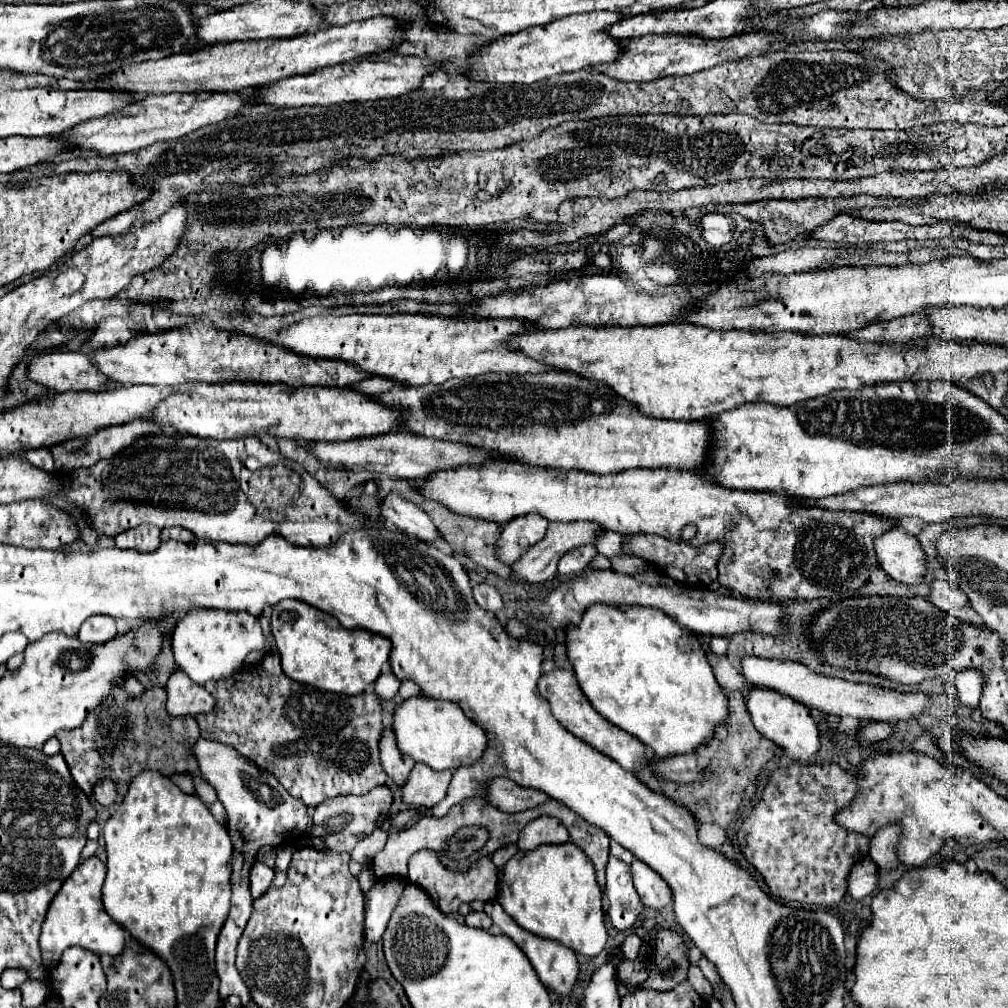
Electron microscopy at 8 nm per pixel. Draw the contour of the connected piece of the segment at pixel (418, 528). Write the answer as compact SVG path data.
M391 492L381 504L381 514L385 516L391 528L403 530L423 542L435 542L443 538L423 508L413 502L401 500L395 492Z

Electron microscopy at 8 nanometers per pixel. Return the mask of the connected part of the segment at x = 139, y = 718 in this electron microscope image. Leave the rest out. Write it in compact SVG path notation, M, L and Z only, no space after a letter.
M115 684L111 694L89 712L81 728L57 732L61 754L75 782L87 796L93 794L95 784L105 778L115 782L117 794L125 796L131 780L143 770L157 770L163 776L199 776L197 762L191 756L191 748L199 736L197 722L193 716L169 716L165 700L165 688L147 688L141 696L129 696L121 684Z

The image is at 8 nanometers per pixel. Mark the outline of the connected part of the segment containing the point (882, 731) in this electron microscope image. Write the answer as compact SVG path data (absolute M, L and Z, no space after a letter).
M869 722L869 726L865 726L863 732L861 732L861 742L867 746L867 744L873 744L873 742L885 740L891 734L893 734L891 724L887 724L887 722Z

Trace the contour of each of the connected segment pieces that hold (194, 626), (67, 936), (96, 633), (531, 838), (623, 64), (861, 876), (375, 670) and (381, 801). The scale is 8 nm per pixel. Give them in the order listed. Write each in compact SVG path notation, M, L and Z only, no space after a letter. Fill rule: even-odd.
M191 610L181 616L171 634L171 650L177 666L197 684L209 680L223 680L241 668L245 656L251 650L269 652L269 644L263 638L259 618L249 616L249 612L219 612L219 610Z
M91 856L83 862L79 862L79 866L73 870L73 874L59 888L57 896L51 900L43 928L41 928L41 938L39 938L41 958L43 958L47 972L51 972L59 964L63 950L71 948L71 946L85 948L99 956L101 954L117 956L117 952L121 952L121 948L125 944L125 932L105 912L103 902L101 902L101 886L105 880L105 870L107 870L105 864L97 856Z
M91 616L81 626L77 638L83 644L105 644L117 636L115 620L111 616Z
M541 816L523 828L517 848L529 852L543 844L565 844L567 840L569 832L565 832L565 826L559 820L553 820L551 816Z
M737 34L717 40L701 40L699 36L639 36L621 41L621 56L613 62L591 66L621 82L651 82L665 76L683 76L713 68L723 62L741 60L751 54L769 50L769 38L761 34Z
M867 856L865 860L861 860L859 864L855 864L849 872L849 882L847 882L847 894L855 900L861 900L865 896L869 896L875 890L879 878L879 868L877 864Z
M281 600L281 604L273 606L271 632L275 636L275 644L281 654L281 664L285 668L285 674L291 680L313 684L315 688L337 692L337 694L349 694L349 696L365 692L367 686L377 680L377 676L381 674L381 666L389 660L392 648L391 641L385 640L383 636L365 632L363 628L353 628L353 630L341 628L341 624L333 620L333 616L317 608L309 608L309 604L301 604L301 600Z
M377 786L363 796L347 794L347 796L329 798L315 808L311 836L321 836L327 848L333 848L337 852L351 852L363 836L369 836L377 828L377 818L381 824L381 820L387 816L391 808L391 802L393 802L393 796L387 786Z

